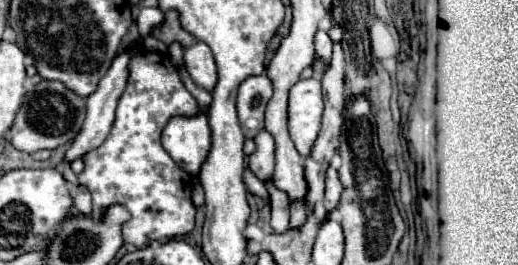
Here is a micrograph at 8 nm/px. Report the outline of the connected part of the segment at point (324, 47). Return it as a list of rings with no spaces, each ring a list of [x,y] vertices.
[[[318,30],[316,38],[314,38],[314,44],[316,44],[316,56],[322,58],[322,60],[330,60],[334,44],[332,44],[332,38],[328,36],[328,32]]]

